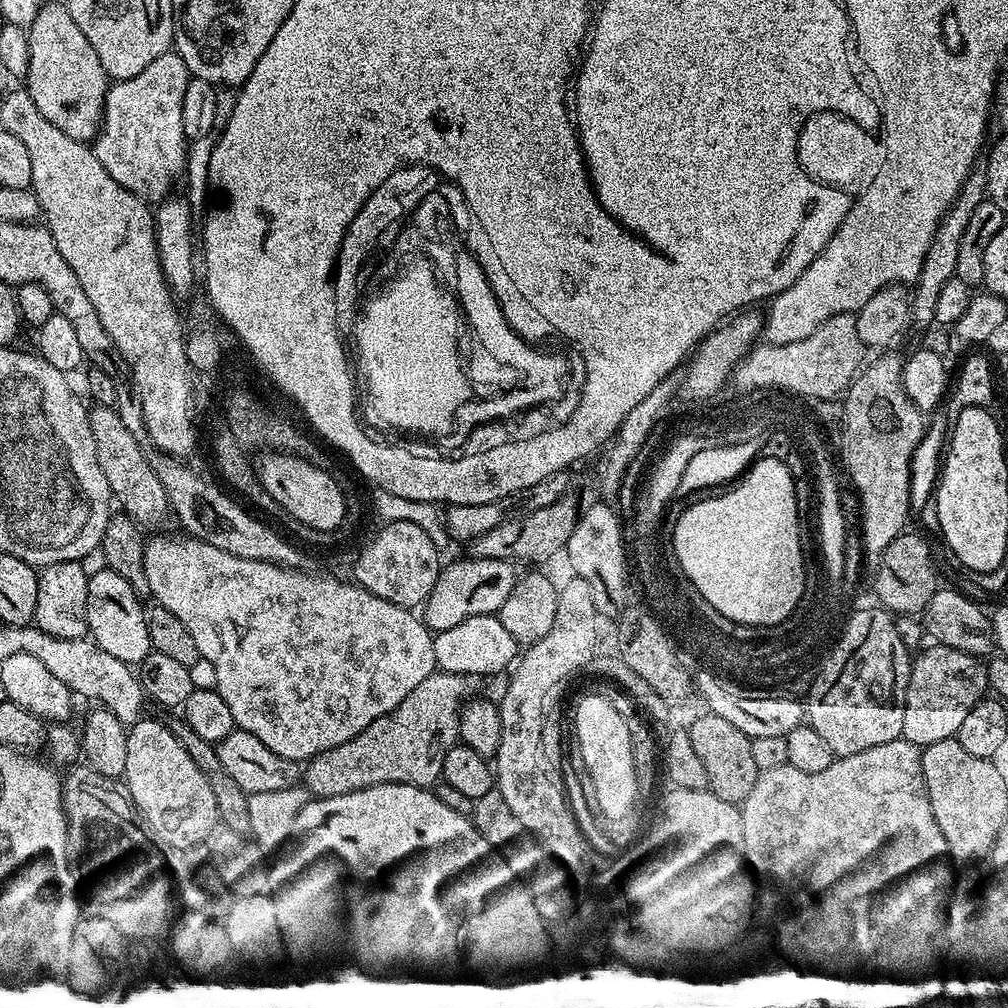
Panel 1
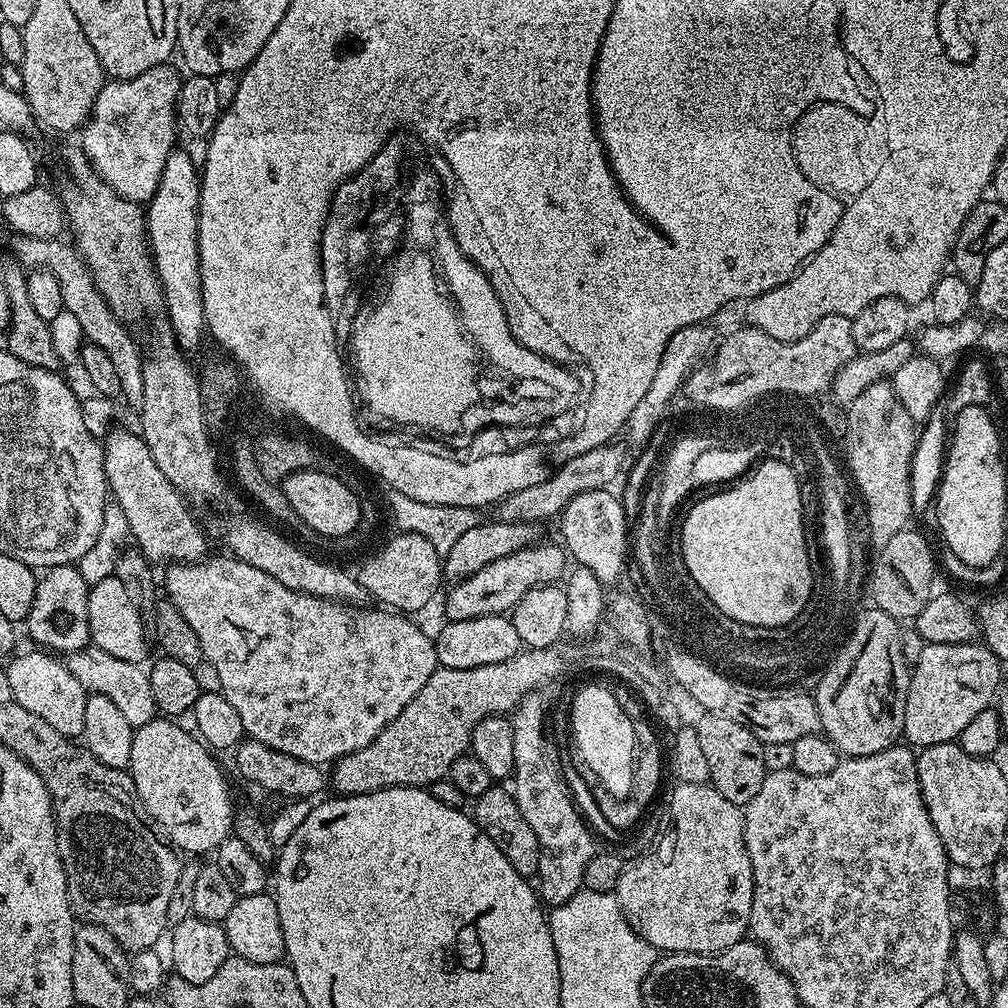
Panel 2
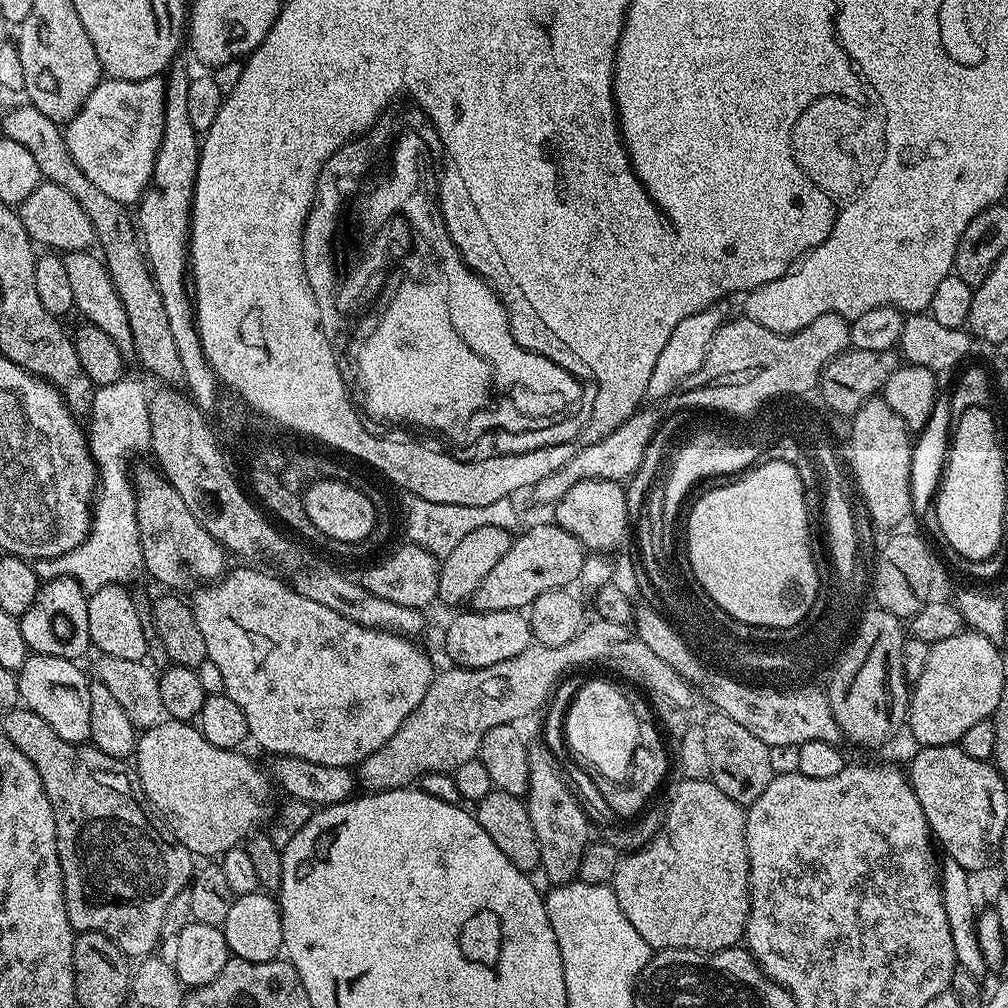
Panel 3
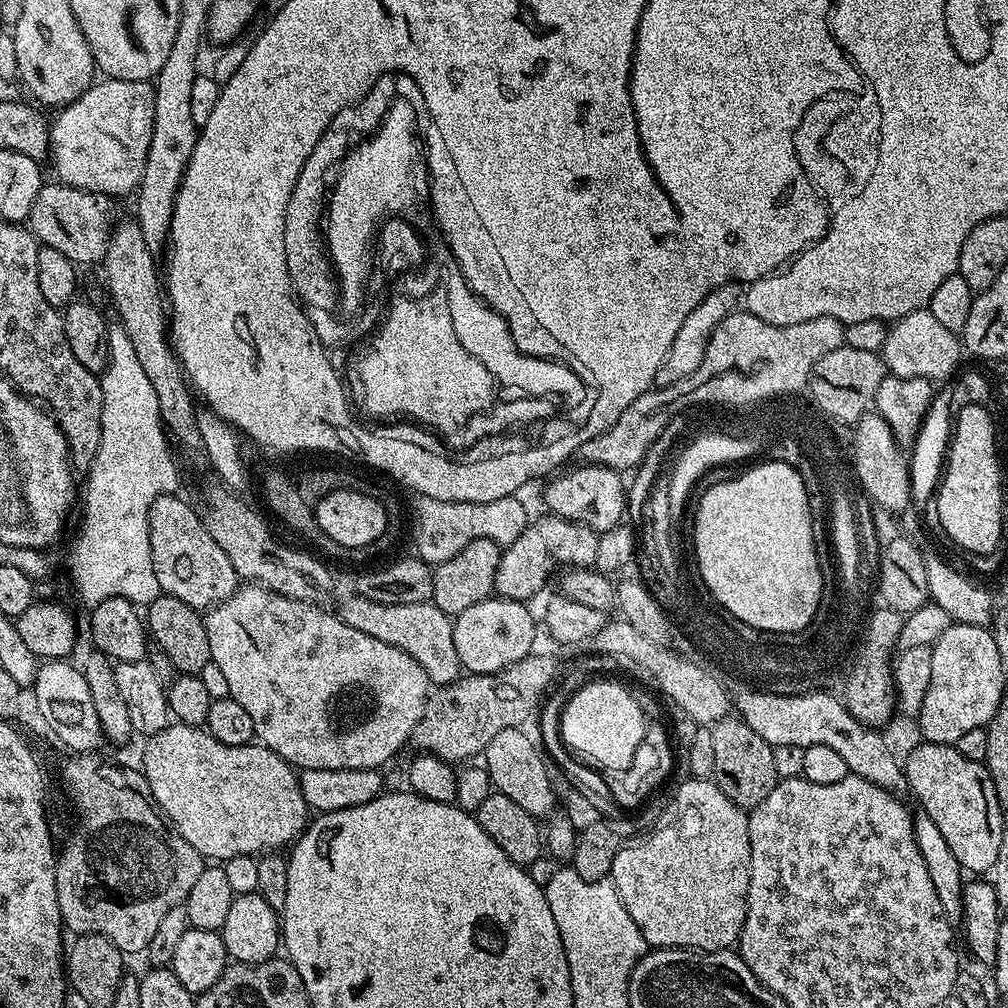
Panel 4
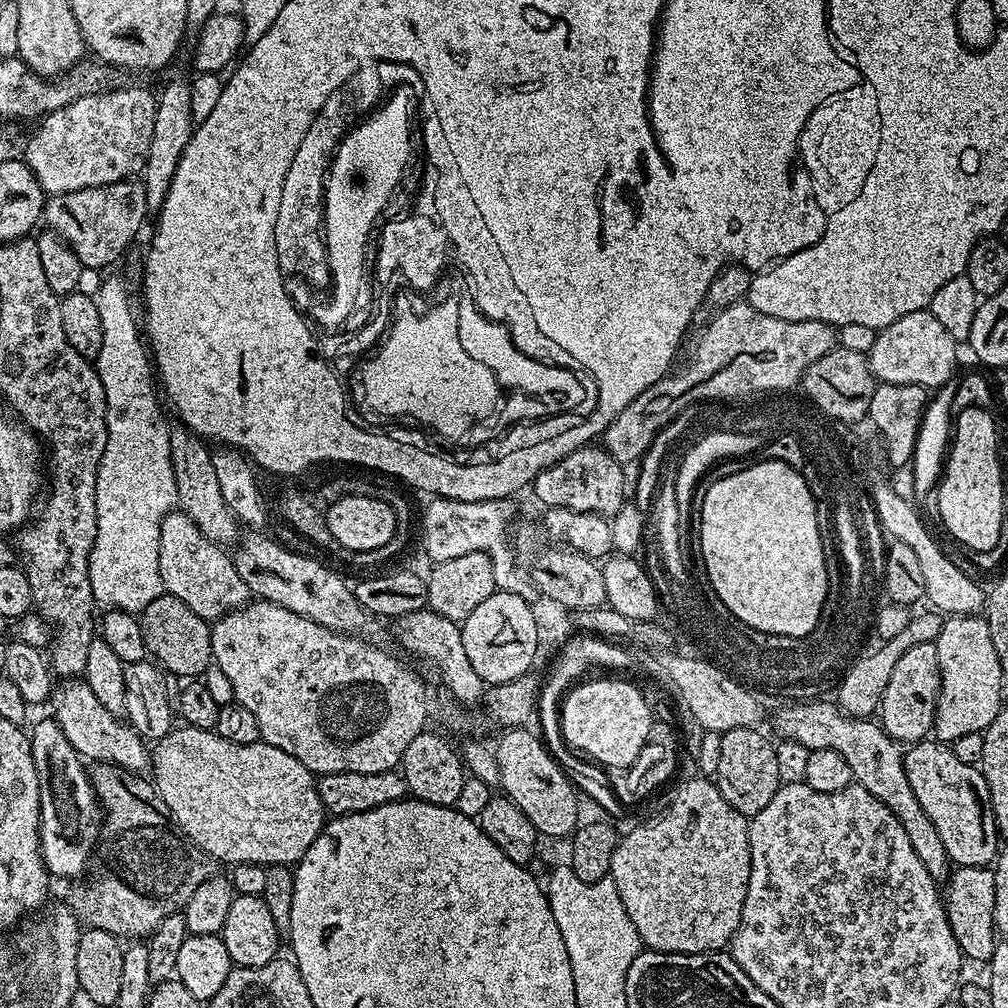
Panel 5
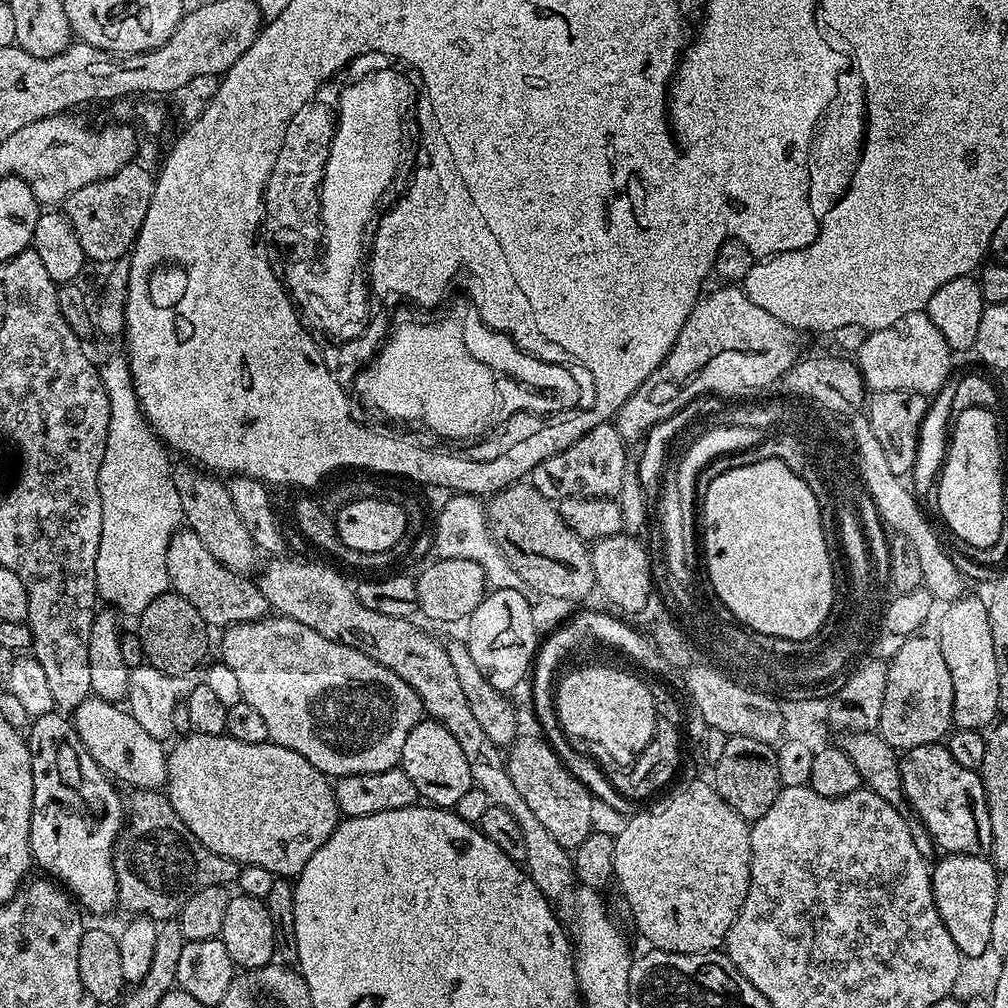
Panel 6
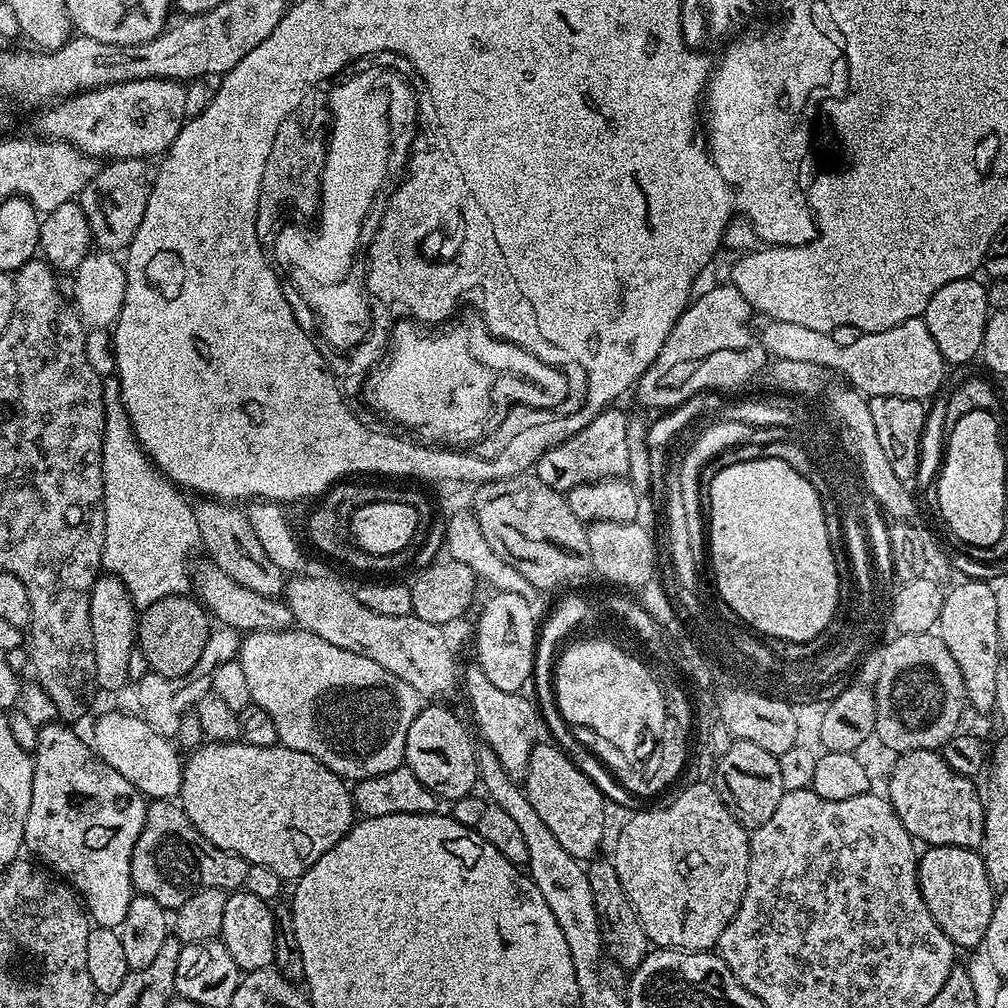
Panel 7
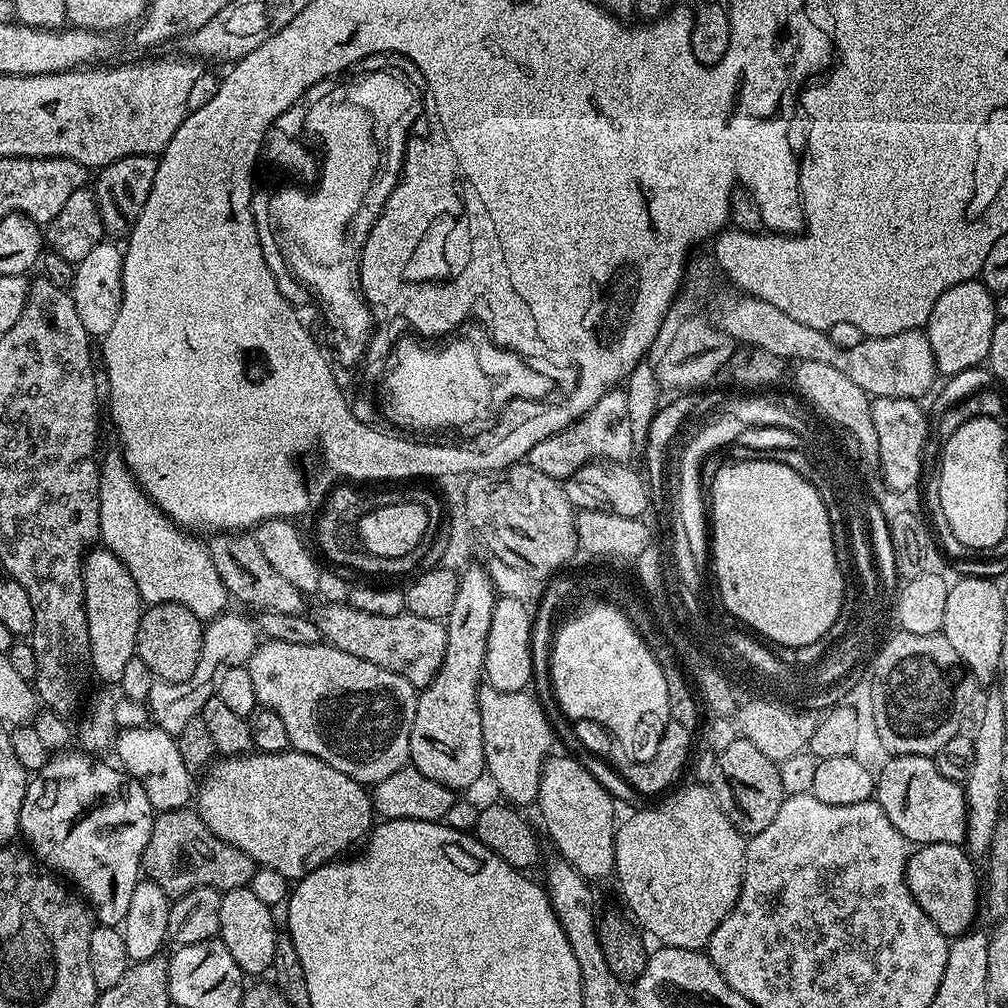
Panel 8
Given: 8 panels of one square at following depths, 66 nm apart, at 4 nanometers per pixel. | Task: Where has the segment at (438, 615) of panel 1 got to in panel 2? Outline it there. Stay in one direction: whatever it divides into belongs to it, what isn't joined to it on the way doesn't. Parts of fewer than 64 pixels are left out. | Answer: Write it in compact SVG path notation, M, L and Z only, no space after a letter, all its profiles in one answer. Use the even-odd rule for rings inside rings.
M537 542L514 554L506 554L506 558L498 558L498 562L490 562L490 566L482 566L482 570L470 574L464 580L455 581L449 587L452 589L449 590L448 601L444 604L448 611L447 619L469 620L479 616L508 614L532 588L540 584L557 583L566 572L566 552L559 543L556 544Z

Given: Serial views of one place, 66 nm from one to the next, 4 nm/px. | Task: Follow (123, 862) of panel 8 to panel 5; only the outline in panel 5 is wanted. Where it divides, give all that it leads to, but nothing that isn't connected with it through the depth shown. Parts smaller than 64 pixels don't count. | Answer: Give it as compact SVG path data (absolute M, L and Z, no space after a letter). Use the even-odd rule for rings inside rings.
M55 718L47 719L30 728L34 766L40 783L40 853L53 877L80 878L89 867L100 835L102 809L85 761L70 746L70 738L62 734L62 726L58 726Z

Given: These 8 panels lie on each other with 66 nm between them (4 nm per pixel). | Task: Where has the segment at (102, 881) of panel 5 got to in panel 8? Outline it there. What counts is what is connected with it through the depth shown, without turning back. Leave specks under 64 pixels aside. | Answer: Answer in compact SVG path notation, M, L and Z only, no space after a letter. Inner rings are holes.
M186 807L161 812L156 816L150 834L150 842L146 842L142 872L147 879L162 886L162 890L169 898L175 898L199 888L216 888L221 894L235 888L247 888L251 885L257 867L258 865L250 858L250 854L238 850L238 846L230 846L226 842L222 842L222 838L215 836L210 830L210 826L206 826L206 822L202 822L199 812L191 807Z

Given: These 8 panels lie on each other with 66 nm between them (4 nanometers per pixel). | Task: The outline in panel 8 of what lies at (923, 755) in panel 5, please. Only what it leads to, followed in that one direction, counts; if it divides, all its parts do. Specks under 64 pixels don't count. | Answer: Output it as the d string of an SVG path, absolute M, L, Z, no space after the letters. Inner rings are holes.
M893 755L892 760L888 760L881 766L880 772L878 768L878 775L874 780L874 799L876 803L882 806L882 810L886 810L886 818L890 818L890 822L894 822L894 830L898 830L898 834L902 834L908 840L909 845L919 846L922 844L937 844L938 842L946 842L947 844L965 843L968 835L968 807L964 801L964 789L961 785L950 782L950 778L942 778L942 774L938 774L938 766L935 759L931 756L897 756Z

